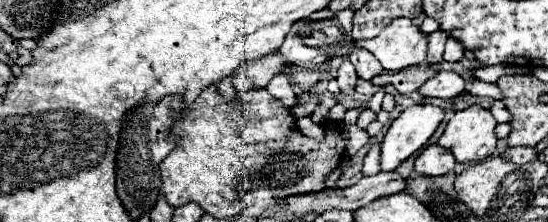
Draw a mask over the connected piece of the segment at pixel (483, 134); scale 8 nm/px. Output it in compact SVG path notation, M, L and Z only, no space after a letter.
M473 104L453 114L437 144L451 150L457 162L479 162L495 152L495 126L493 114Z

